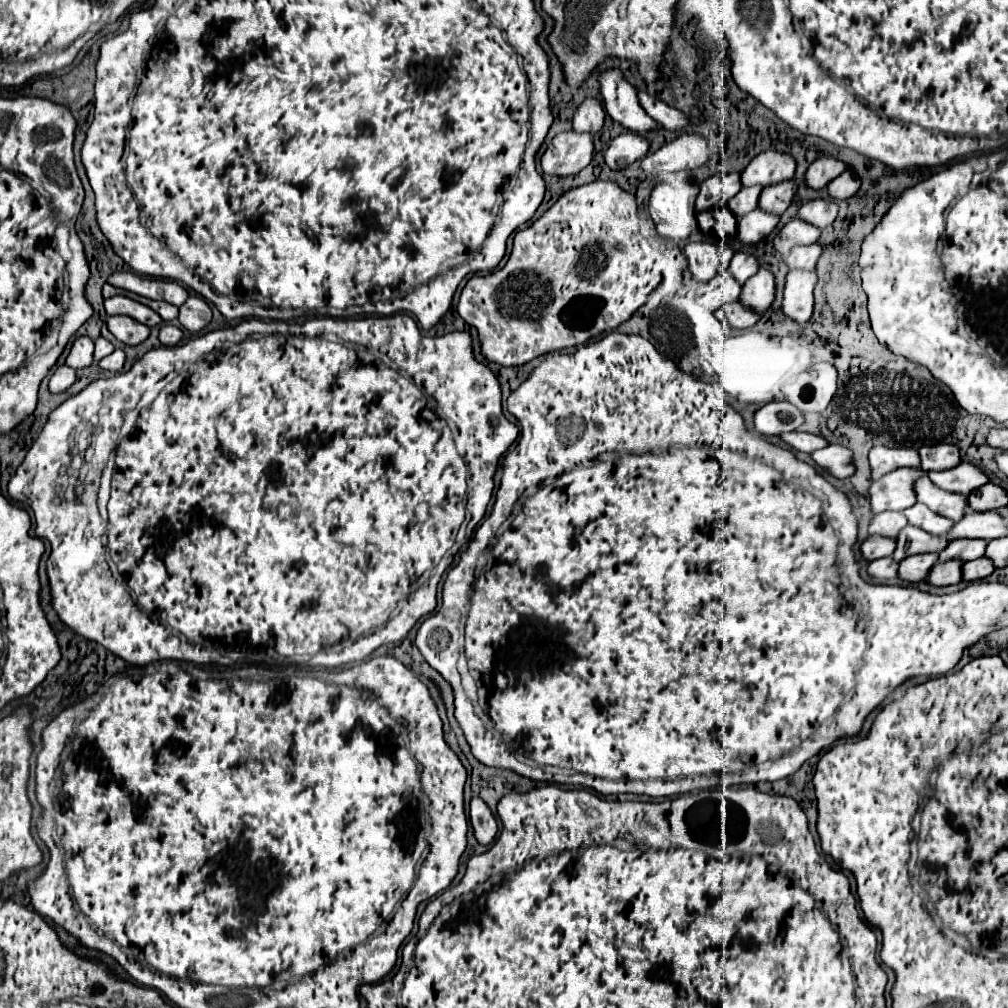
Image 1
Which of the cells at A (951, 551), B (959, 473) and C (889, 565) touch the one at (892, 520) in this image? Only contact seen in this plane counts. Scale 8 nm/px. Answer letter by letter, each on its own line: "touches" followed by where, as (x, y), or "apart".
A: apart
B: apart
C: apart

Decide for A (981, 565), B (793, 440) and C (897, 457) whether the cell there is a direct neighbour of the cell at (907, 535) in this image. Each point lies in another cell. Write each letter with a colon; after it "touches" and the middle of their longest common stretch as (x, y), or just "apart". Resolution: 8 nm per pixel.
A: apart
B: apart
C: apart

